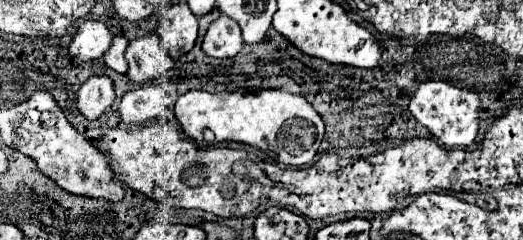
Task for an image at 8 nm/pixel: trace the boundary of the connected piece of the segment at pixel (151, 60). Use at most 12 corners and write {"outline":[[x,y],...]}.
{"outline":[[155,31],[131,41],[127,77],[137,85],[173,67]]}

